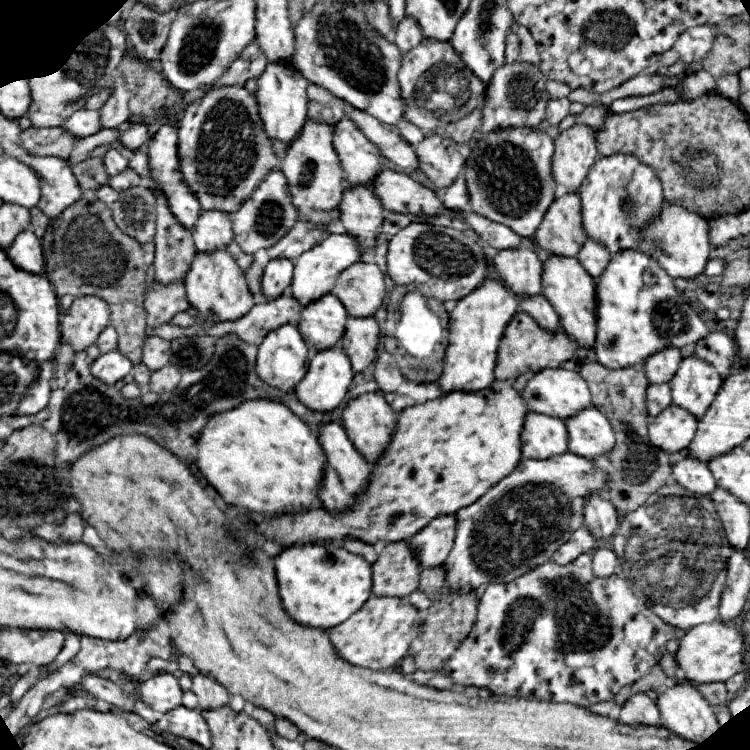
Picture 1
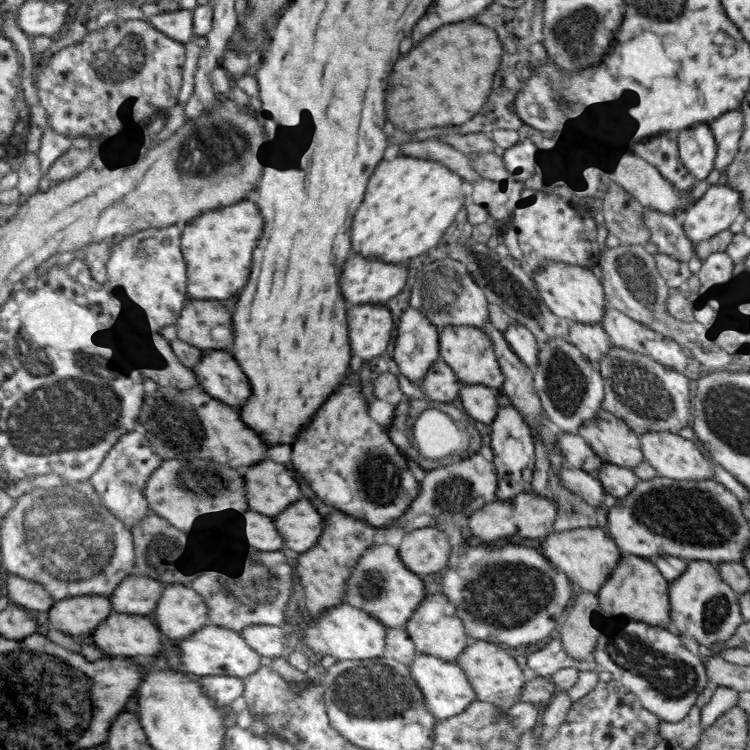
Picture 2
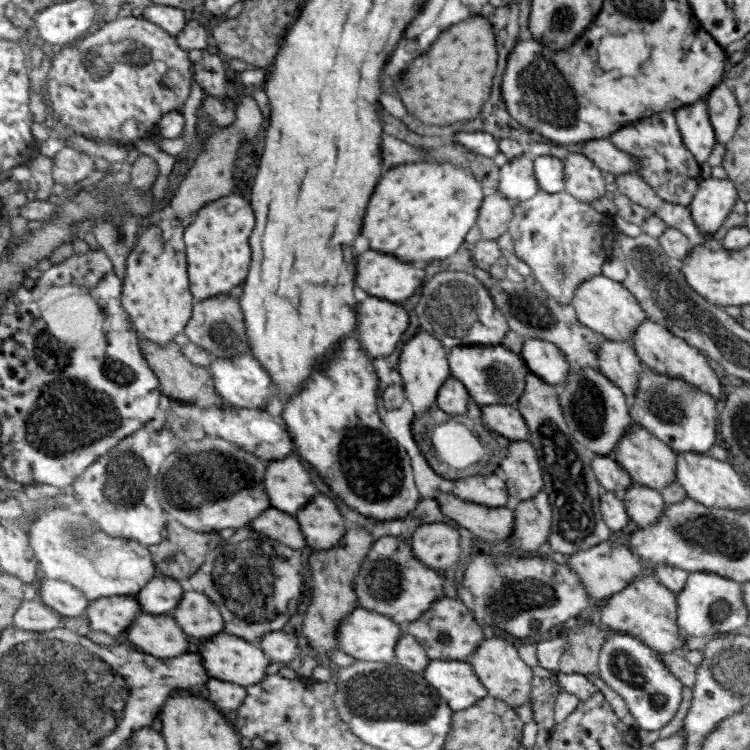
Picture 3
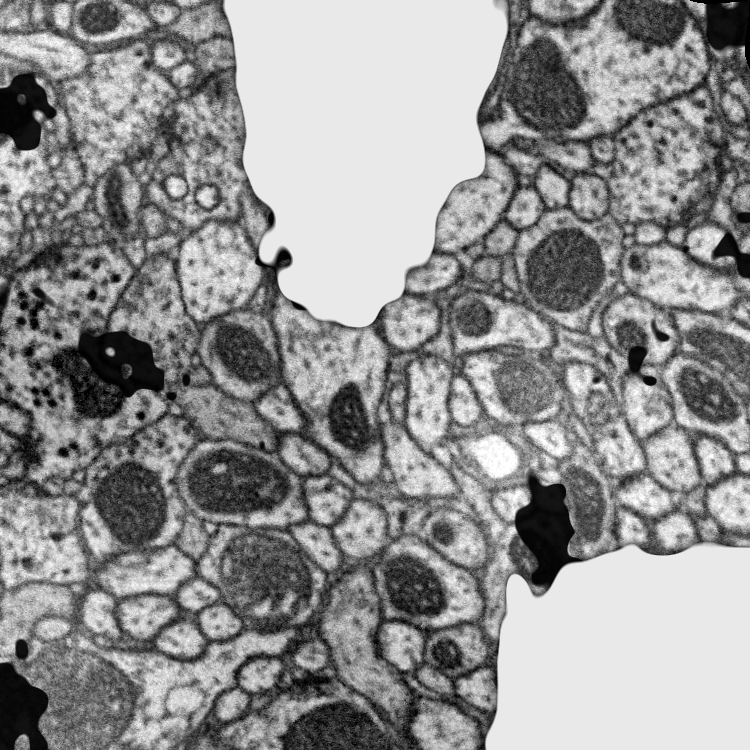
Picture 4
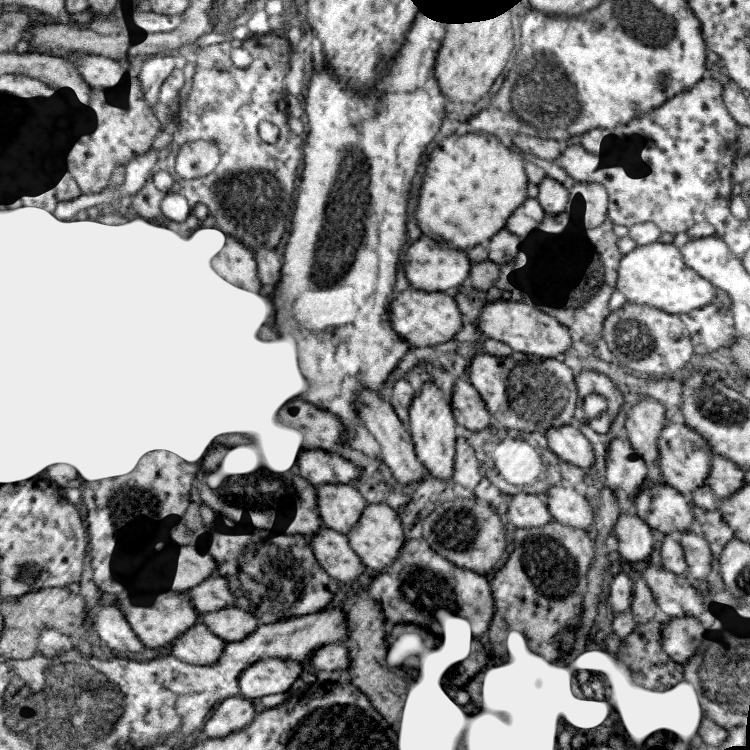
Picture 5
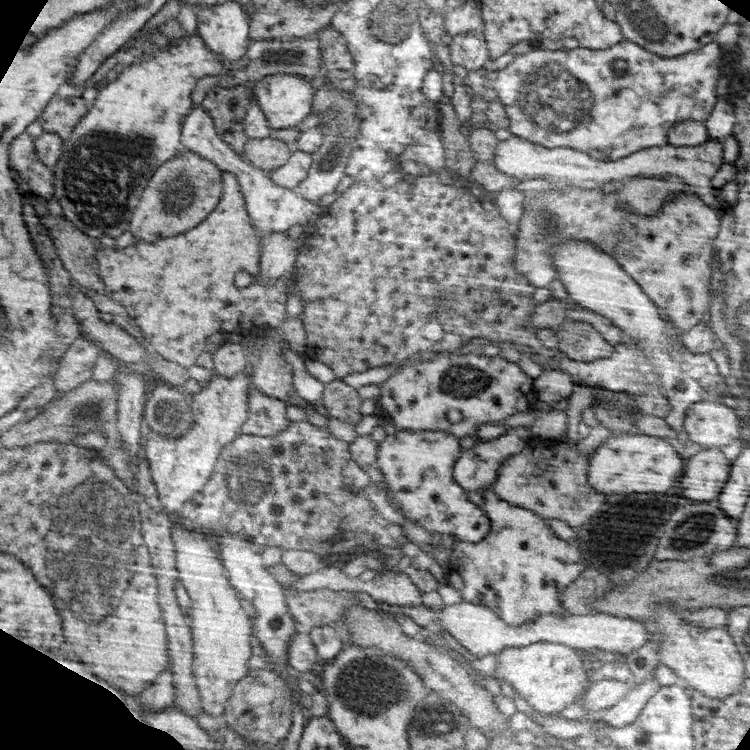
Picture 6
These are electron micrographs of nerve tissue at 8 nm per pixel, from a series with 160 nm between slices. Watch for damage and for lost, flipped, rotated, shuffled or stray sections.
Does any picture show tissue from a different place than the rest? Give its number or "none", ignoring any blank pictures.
6

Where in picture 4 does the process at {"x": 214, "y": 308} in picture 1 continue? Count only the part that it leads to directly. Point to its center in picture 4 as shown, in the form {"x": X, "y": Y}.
{"x": 644, "y": 334}

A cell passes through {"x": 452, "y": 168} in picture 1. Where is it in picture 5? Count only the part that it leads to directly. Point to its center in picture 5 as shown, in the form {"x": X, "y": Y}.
{"x": 675, "y": 596}

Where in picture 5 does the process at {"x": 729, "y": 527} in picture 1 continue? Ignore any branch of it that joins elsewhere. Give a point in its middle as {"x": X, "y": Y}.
{"x": 158, "y": 619}

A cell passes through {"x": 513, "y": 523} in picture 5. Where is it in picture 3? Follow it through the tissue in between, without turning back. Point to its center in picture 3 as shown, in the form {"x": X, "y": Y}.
{"x": 489, "y": 491}

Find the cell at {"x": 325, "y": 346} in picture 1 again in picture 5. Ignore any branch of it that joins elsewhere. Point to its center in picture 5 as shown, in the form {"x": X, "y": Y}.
{"x": 525, "y": 392}

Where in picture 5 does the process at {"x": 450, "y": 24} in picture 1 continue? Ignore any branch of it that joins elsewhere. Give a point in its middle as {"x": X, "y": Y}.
{"x": 742, "y": 567}

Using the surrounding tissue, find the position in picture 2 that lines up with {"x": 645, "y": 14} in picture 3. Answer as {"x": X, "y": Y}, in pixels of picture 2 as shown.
{"x": 669, "y": 24}

